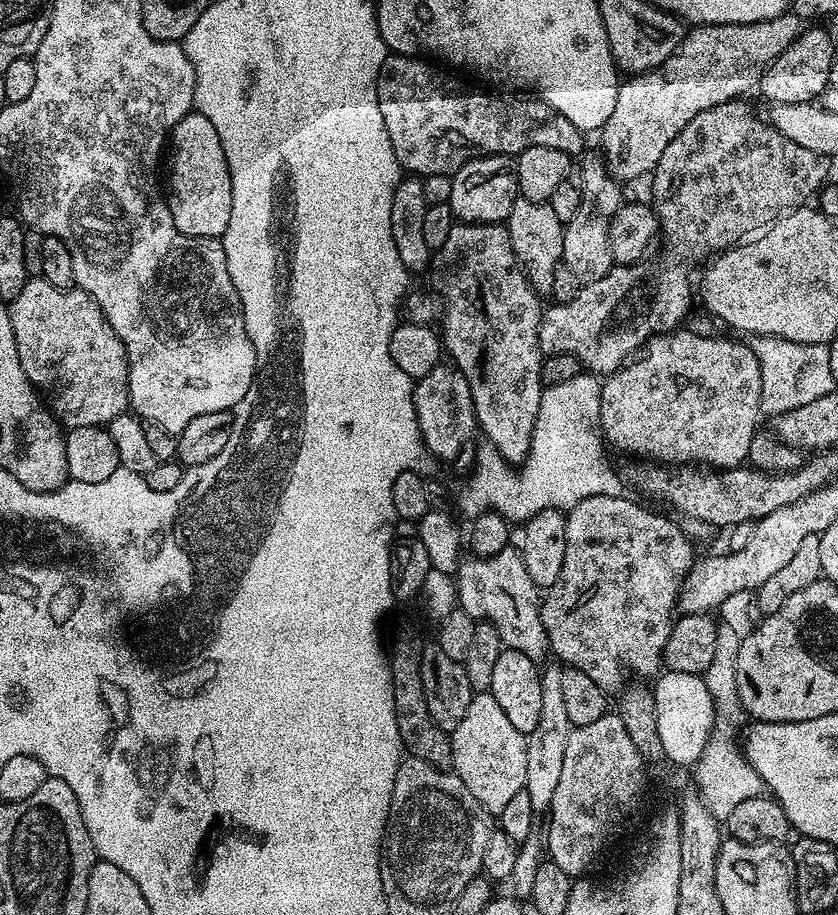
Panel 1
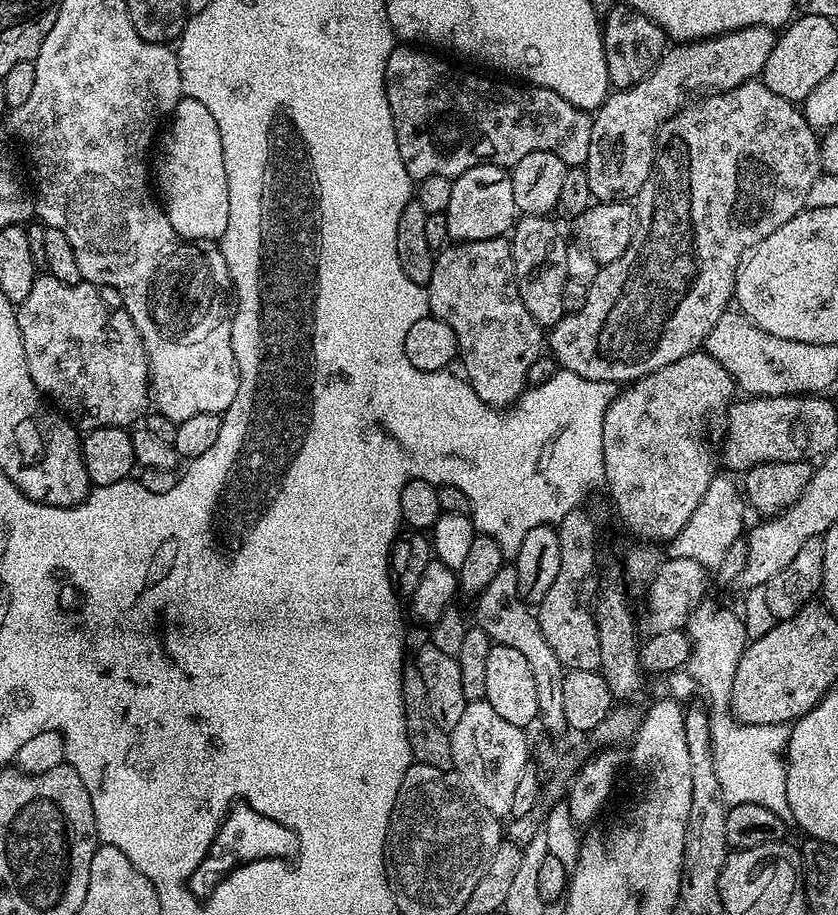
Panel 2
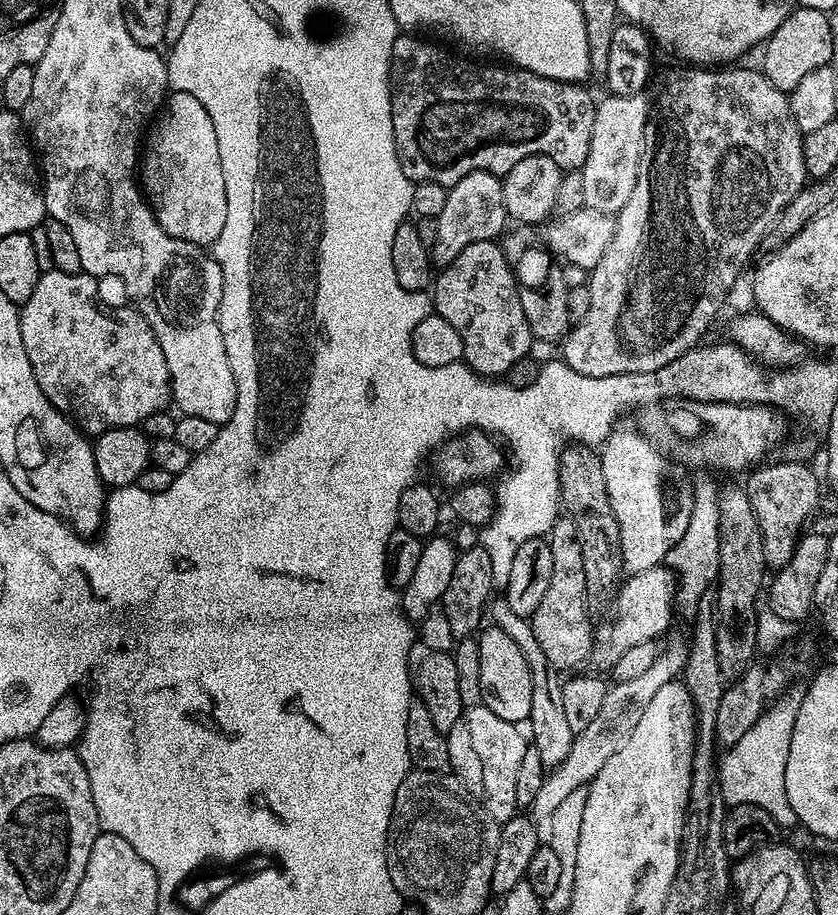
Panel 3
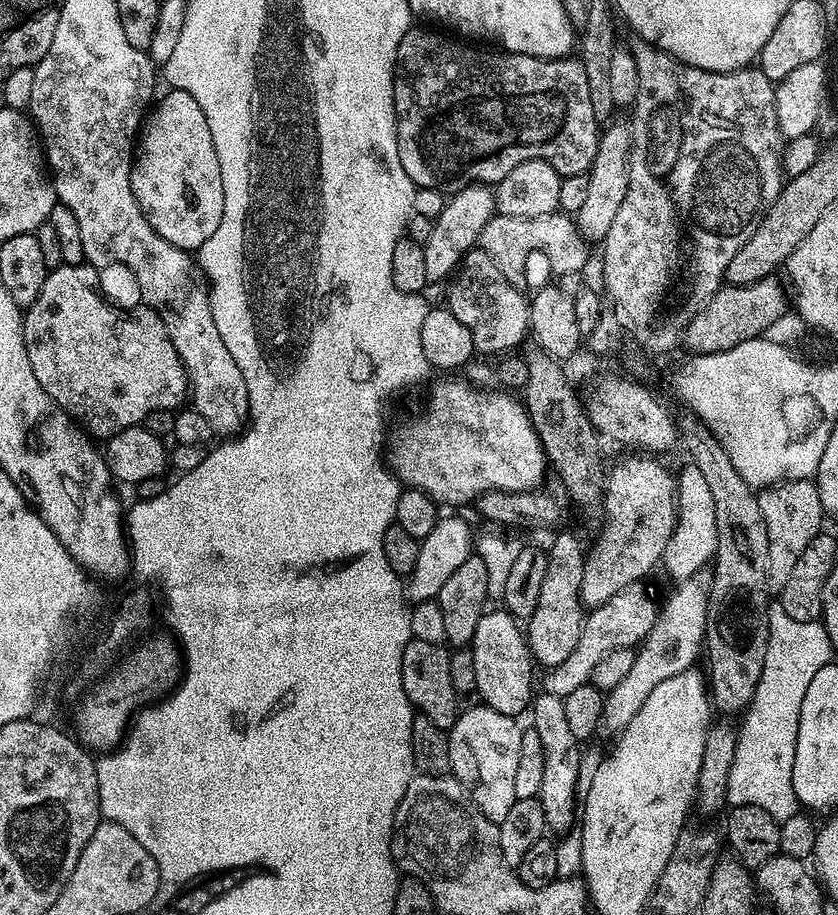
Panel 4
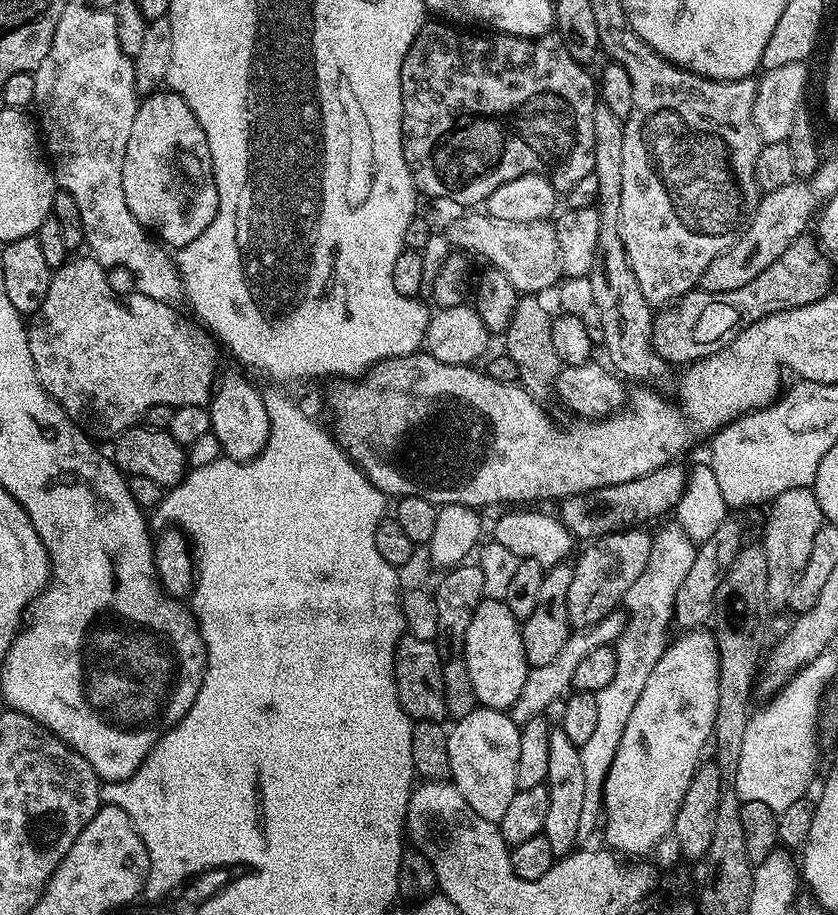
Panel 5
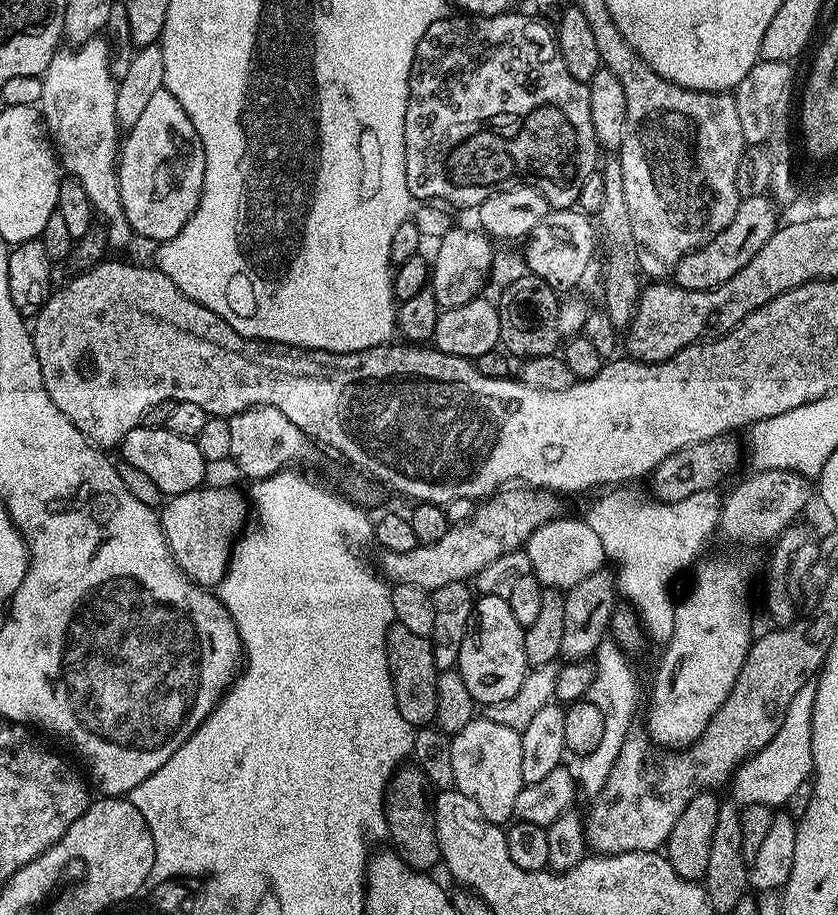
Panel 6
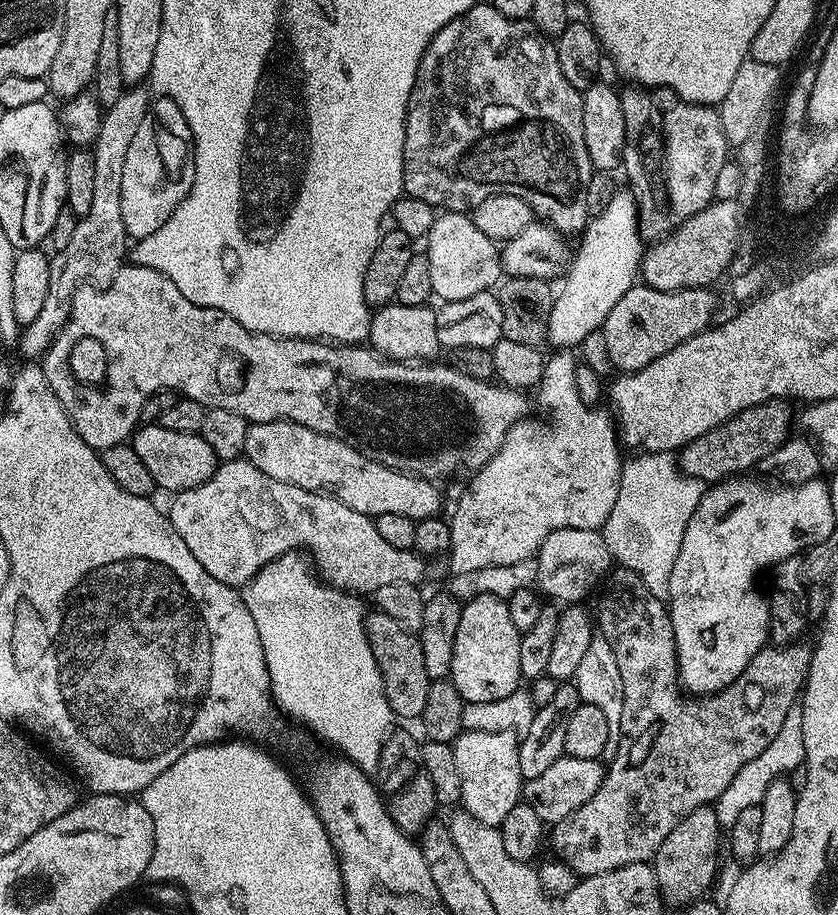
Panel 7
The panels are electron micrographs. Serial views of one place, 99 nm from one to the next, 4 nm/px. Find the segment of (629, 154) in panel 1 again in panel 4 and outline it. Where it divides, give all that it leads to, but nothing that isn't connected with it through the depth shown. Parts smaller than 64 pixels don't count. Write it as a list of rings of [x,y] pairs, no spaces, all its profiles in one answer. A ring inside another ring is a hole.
[[[609,123],[608,129],[600,132],[600,144],[596,148],[596,157],[586,175],[586,202],[582,210],[574,214],[576,228],[589,241],[603,241],[604,235],[610,230],[610,222],[614,222],[618,214],[618,206],[622,206],[622,198],[626,198],[628,189],[628,153],[632,150],[632,129],[627,123]]]

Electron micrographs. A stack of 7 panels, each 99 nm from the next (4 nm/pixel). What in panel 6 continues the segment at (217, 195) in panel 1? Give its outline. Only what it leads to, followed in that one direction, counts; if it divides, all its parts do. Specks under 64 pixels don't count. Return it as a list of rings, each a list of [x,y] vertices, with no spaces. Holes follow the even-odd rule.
[[[162,87],[150,99],[122,144],[122,195],[128,225],[137,237],[163,242],[186,226],[202,198],[204,147],[178,98]]]

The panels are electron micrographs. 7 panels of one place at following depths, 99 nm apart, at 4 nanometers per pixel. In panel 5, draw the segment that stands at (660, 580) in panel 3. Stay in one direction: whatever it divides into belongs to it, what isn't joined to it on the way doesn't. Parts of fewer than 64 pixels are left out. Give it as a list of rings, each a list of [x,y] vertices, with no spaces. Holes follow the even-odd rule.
[[[617,610],[606,614],[606,618],[602,618],[594,626],[573,631],[569,635],[566,646],[562,646],[561,652],[547,666],[529,667],[528,677],[522,686],[522,694],[518,694],[518,702],[514,702],[514,706],[510,709],[512,721],[523,726],[535,716],[544,716],[550,705],[555,700],[561,699],[572,688],[574,670],[580,665],[582,658],[586,658],[592,650],[598,647],[615,645],[623,634],[627,622],[628,617],[623,611]]]

